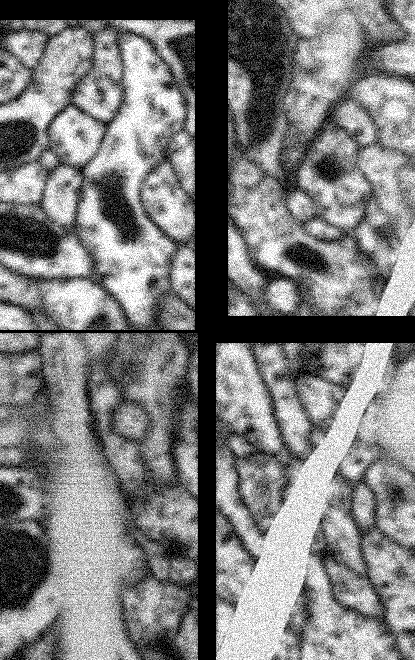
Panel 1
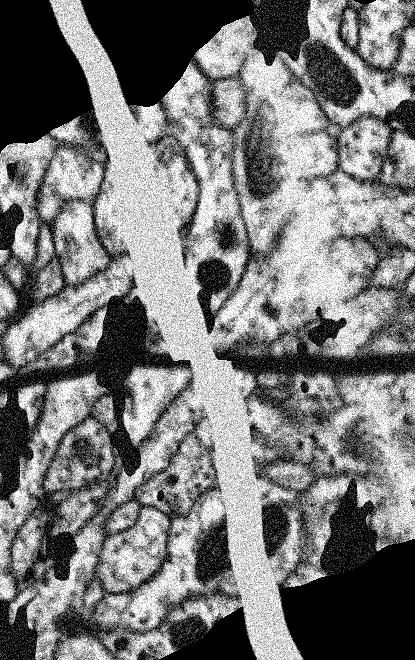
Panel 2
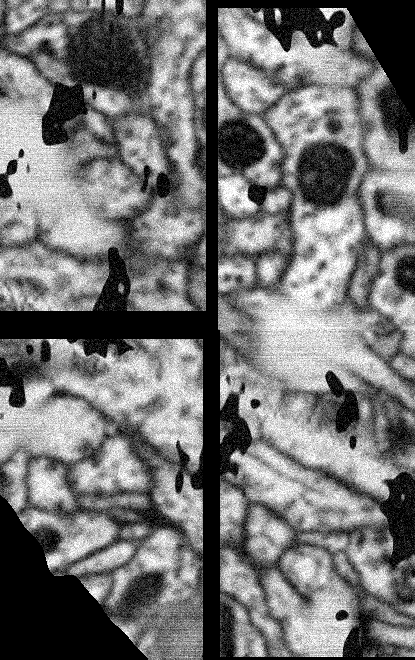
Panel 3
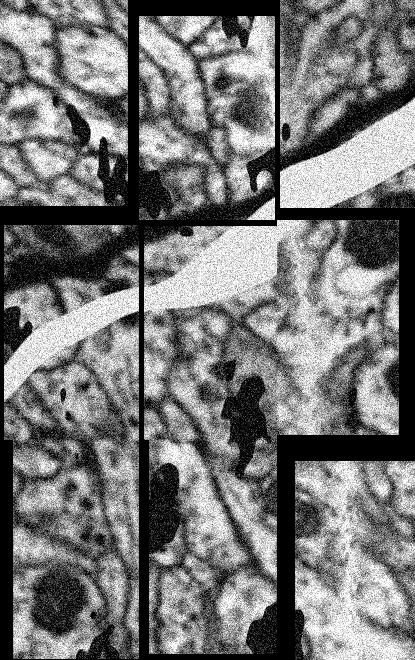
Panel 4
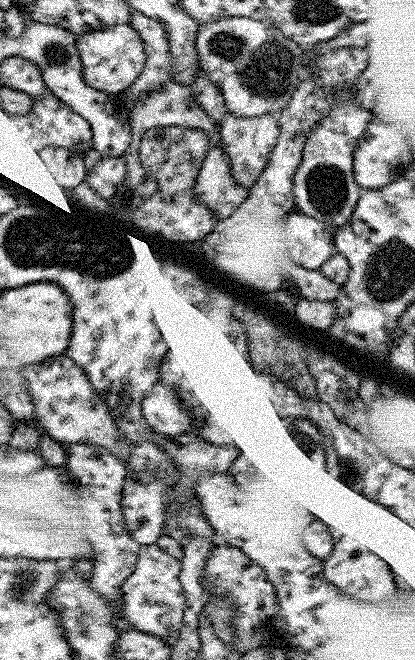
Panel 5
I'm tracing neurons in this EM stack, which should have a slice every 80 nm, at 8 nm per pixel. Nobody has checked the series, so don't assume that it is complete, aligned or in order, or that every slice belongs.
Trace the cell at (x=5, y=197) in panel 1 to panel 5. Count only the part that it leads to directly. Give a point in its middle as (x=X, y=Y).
(x=63, y=169)

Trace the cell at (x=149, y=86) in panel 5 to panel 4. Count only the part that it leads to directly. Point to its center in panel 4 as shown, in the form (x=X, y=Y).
(x=154, y=78)

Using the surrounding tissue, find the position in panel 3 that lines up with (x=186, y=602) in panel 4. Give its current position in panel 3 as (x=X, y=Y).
(x=320, y=571)

